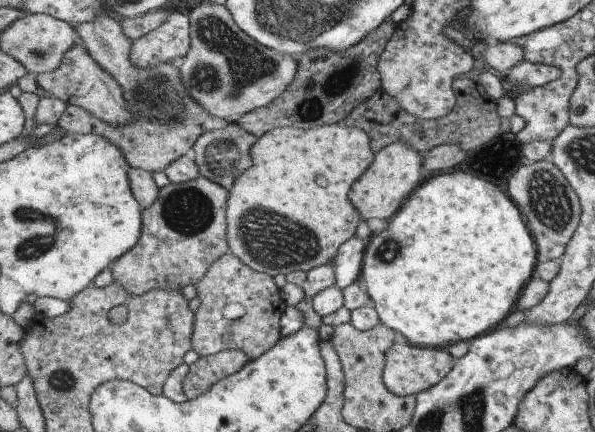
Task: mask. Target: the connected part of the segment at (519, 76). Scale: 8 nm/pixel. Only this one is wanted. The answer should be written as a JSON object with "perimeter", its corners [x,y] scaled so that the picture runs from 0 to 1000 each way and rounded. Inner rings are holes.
{"perimeter":[[[877,139],[877,144],[864,150],[852,169],[855,190],[887,197],[891,204],[897,204],[938,181],[941,160],[914,146],[892,146],[891,141]]]}

